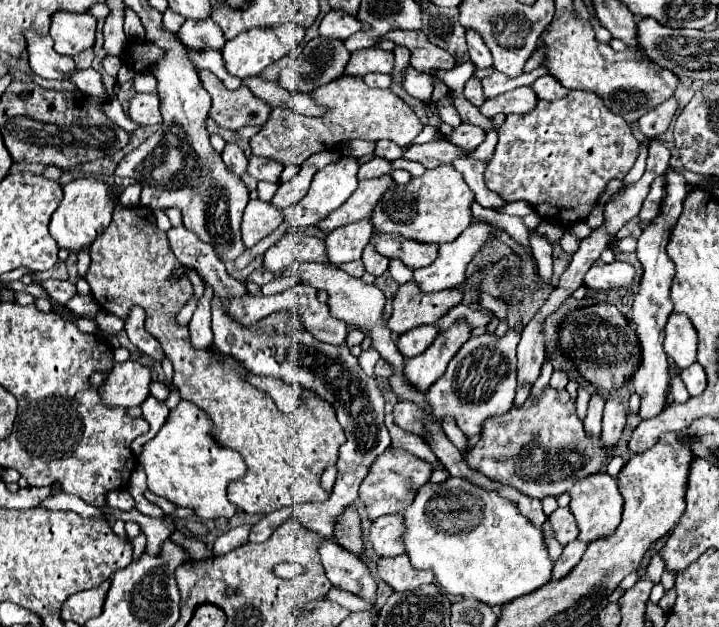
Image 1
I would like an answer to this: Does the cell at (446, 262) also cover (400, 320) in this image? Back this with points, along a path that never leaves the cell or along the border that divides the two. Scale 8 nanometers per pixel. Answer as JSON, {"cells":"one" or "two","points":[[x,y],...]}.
{"cells":"two","points":[[411,281],[413,283],[416,283],[418,285],[418,288],[420,289],[420,292],[423,292],[424,294],[436,293],[440,290],[462,289]]}

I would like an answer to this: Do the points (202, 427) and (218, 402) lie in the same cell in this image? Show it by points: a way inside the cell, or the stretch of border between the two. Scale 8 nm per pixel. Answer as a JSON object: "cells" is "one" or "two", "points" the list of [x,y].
{"cells":"two","points":[[182,400],[189,400],[196,404],[198,408],[204,410],[212,419],[213,437],[216,437],[221,445],[227,446],[227,449],[235,450]]}

